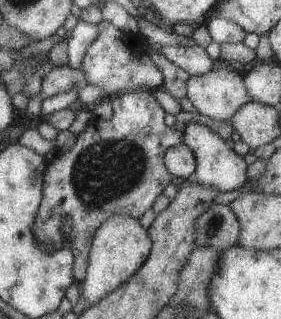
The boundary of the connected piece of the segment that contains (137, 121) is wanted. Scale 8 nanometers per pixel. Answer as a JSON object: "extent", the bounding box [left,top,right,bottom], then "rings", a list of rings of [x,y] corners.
{"extent":[33,89,182,281],"rings":[[[135,89],[119,97],[110,97],[111,118],[107,120],[91,118],[84,130],[75,136],[75,142],[63,153],[57,152],[54,159],[47,163],[43,175],[42,197],[36,208],[33,234],[41,242],[40,246],[55,251],[63,246],[65,238],[59,232],[63,217],[71,218],[71,250],[74,263],[72,273],[75,281],[84,279],[88,265],[88,252],[95,229],[111,215],[125,215],[138,219],[151,205],[157,195],[170,183],[172,176],[164,167],[163,155],[169,147],[182,142],[181,133],[163,123],[165,112],[151,97],[153,89]]]}

